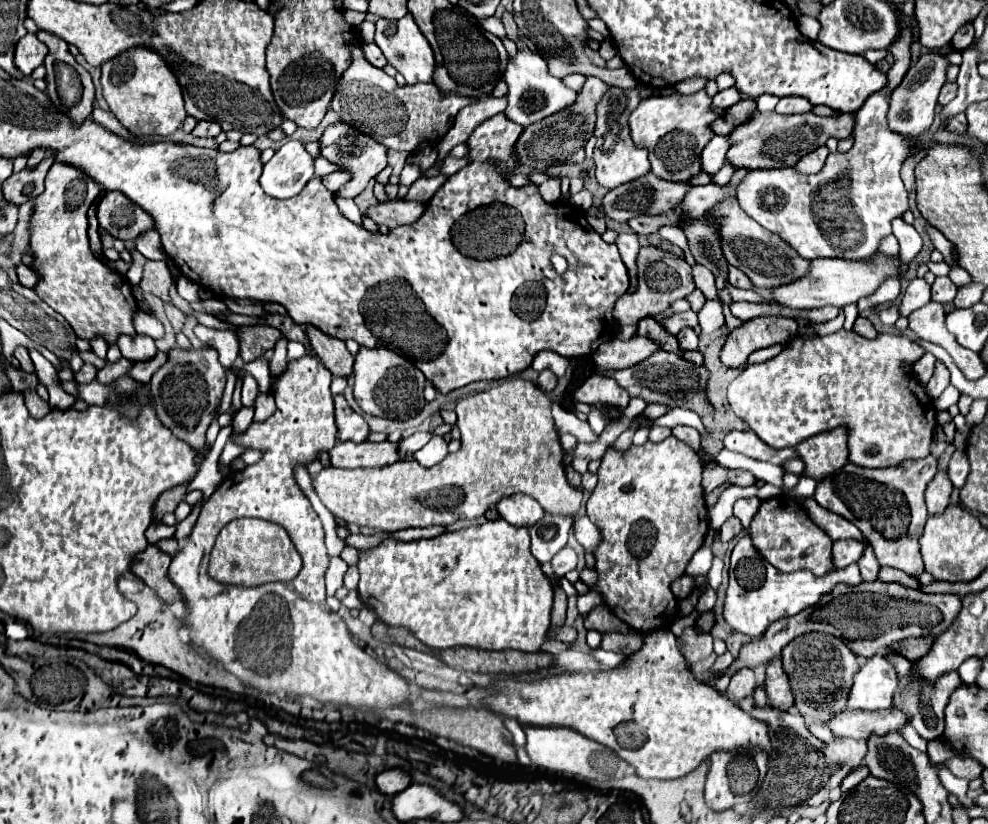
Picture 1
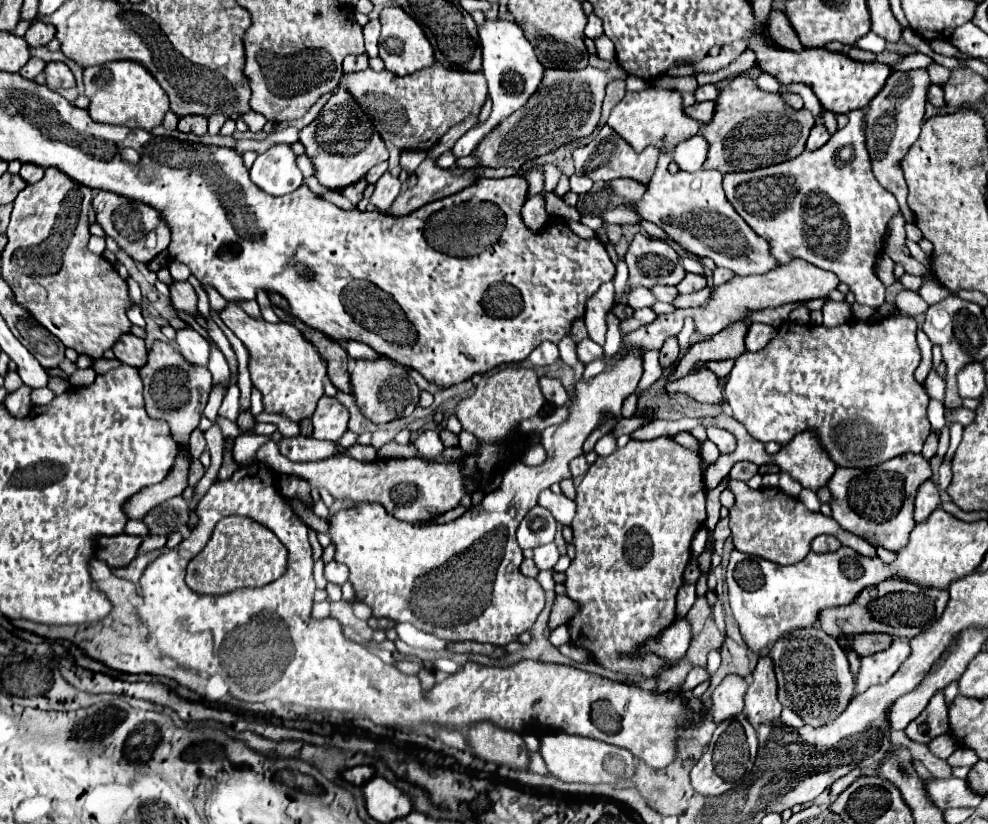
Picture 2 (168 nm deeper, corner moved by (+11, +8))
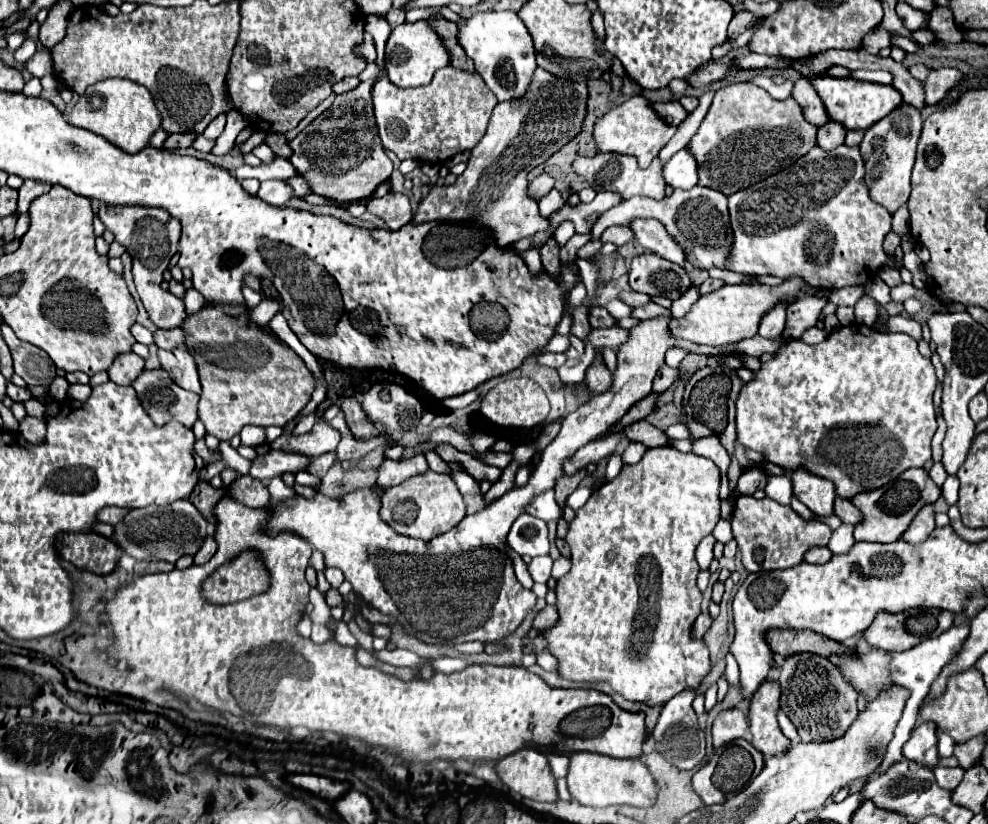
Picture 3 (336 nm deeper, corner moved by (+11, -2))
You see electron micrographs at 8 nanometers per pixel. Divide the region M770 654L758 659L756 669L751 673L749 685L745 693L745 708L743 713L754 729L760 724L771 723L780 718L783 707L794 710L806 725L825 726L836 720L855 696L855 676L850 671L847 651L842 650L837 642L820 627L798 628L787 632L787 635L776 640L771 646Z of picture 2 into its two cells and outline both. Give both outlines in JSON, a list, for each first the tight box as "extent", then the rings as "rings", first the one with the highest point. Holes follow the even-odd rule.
[{"extent":[769,627,855,728],"rings":[[[820,627],[798,628],[787,632],[787,635],[782,635],[773,643],[769,653],[777,679],[778,701],[782,703],[782,707],[794,710],[806,725],[816,728],[833,722],[846,710],[850,700],[855,696],[855,676],[850,671],[847,651],[842,650],[837,638],[826,634]]]},{"extent":[743,656,783,729],"rings":[[[771,656],[760,657],[757,664],[745,693],[743,711],[754,729],[760,724],[779,720],[783,711],[782,703],[777,698],[777,679]]]}]

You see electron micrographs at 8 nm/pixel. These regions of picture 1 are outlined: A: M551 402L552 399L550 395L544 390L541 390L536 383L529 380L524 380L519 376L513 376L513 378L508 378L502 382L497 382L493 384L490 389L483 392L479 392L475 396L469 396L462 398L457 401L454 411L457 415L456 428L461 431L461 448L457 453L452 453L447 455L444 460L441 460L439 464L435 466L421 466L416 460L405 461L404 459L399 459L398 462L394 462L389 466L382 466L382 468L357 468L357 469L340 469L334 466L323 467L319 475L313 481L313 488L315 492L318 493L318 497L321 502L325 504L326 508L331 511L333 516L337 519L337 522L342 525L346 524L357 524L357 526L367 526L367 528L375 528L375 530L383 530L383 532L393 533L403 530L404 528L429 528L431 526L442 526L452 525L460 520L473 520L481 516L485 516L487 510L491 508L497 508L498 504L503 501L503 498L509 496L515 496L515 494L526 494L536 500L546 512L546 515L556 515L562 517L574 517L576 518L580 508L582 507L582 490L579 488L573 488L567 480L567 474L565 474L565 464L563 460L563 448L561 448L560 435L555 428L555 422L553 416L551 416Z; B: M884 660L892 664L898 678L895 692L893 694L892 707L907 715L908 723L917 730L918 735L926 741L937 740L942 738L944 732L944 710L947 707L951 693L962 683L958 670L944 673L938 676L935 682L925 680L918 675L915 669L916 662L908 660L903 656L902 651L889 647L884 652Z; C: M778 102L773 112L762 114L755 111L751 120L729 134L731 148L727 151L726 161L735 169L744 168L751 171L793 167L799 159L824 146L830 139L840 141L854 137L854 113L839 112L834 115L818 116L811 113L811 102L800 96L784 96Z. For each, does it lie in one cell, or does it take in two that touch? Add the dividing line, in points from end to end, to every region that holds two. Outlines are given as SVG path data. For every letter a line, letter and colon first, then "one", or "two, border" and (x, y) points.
A: one
B: one
C: two, border (774, 110), (776, 113), (782, 114), (810, 111)

